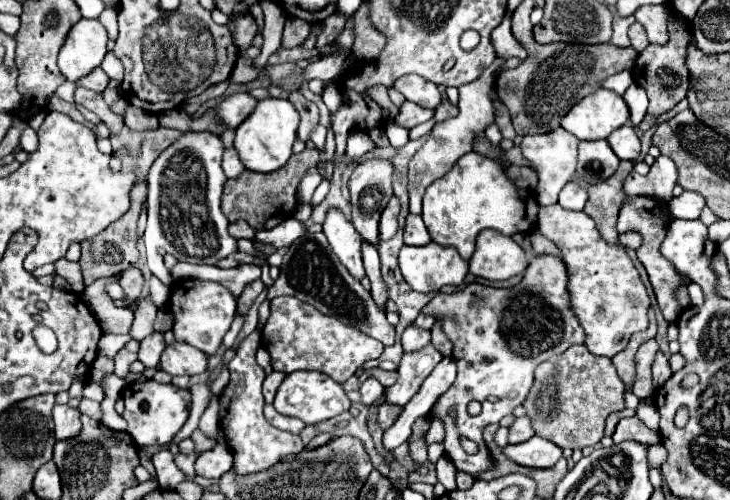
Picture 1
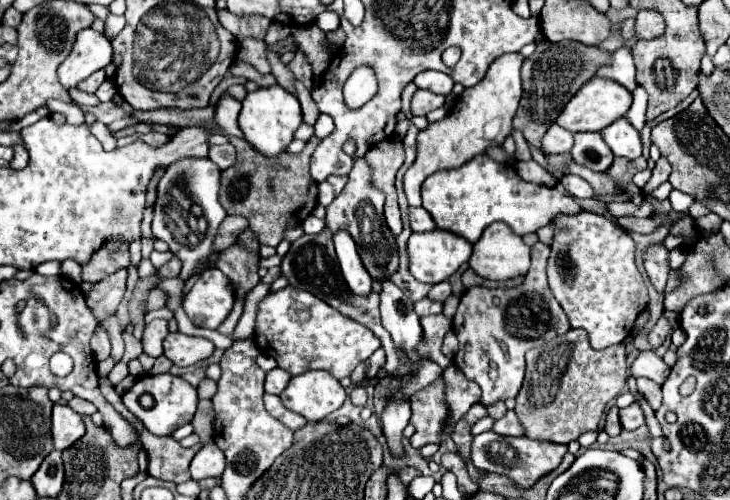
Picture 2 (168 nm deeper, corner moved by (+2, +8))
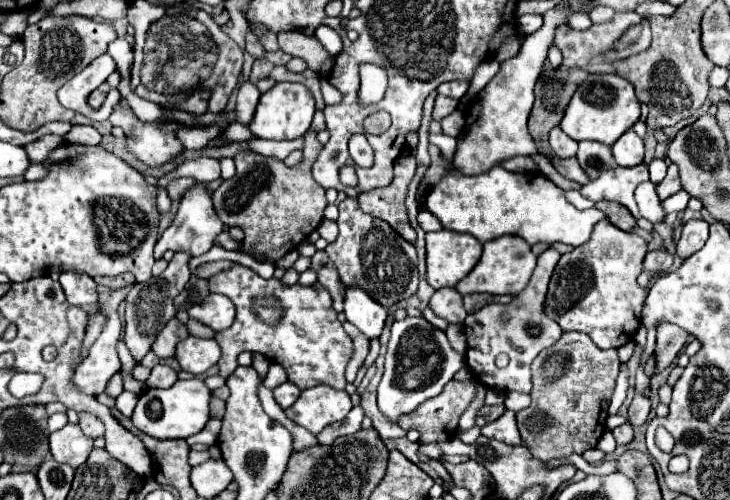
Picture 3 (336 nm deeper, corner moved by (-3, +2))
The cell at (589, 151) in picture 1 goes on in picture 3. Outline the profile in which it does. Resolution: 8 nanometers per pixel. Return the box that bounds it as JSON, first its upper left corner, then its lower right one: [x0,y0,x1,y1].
[576,141,616,179]

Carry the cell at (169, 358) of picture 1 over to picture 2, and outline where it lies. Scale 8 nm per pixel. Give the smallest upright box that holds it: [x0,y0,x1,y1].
[165,333,215,367]

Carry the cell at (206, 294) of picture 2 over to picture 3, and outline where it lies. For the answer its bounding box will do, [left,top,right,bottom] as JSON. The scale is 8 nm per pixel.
[188,293,234,331]

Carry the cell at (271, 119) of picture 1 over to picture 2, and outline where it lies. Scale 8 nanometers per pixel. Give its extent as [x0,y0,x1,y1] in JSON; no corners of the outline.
[239,85,303,157]

